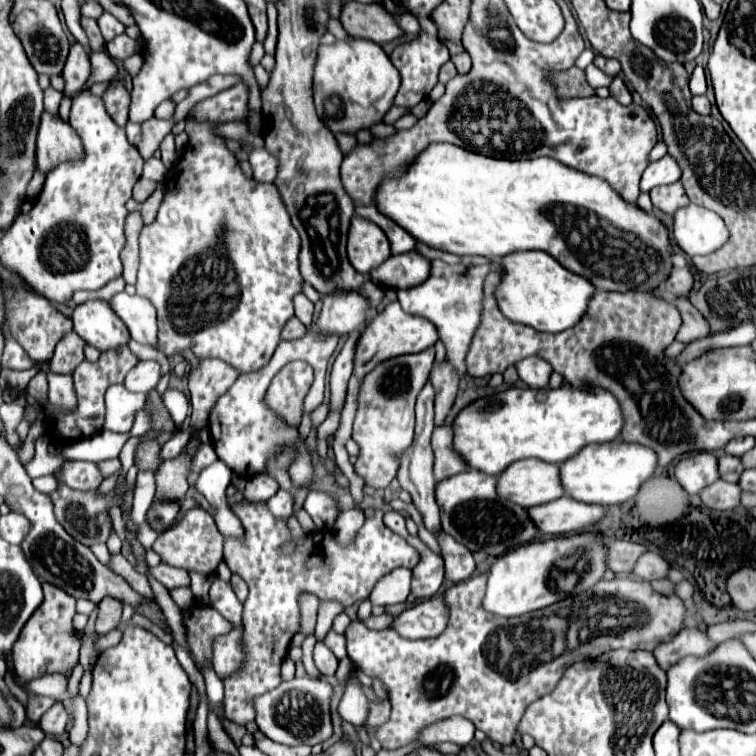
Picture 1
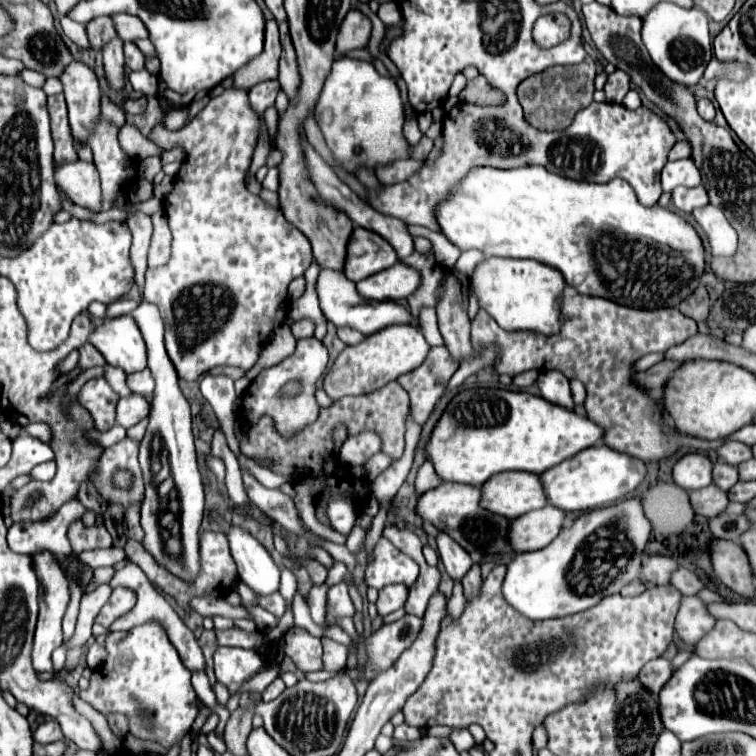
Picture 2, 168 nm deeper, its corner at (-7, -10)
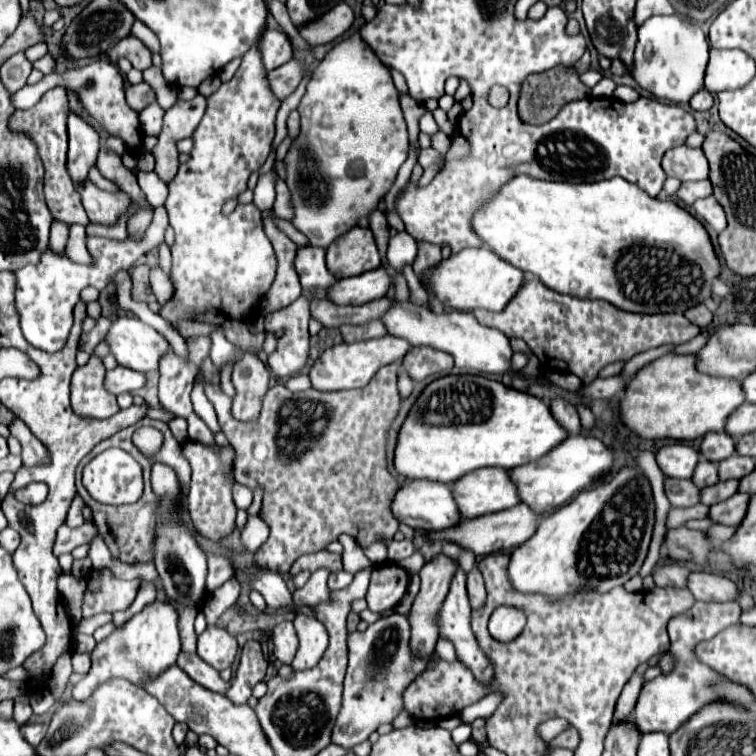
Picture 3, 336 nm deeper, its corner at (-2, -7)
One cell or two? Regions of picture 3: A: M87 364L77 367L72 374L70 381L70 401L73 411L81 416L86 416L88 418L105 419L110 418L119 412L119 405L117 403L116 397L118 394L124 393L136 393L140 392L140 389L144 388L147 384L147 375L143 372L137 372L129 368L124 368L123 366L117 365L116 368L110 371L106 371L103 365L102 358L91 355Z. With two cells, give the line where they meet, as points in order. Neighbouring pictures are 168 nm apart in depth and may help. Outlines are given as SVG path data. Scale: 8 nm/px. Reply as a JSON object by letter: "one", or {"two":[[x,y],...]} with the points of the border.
{"A":{"two":[[106,371],[104,386],[116,396]]}}

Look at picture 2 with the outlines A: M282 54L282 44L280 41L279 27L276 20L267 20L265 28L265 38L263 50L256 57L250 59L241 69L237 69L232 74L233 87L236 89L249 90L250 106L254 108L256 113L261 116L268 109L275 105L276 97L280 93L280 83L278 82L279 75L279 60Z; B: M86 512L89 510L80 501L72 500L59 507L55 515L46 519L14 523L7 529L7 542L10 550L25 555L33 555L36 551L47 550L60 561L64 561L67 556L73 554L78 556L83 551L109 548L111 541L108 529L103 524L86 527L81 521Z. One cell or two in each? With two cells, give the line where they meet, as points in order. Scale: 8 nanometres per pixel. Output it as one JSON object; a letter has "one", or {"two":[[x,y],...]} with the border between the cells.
{"A":{"two":[[276,78],[258,82],[249,90]]},"B":{"two":[[80,520],[76,520],[66,531],[66,536],[73,553]]}}

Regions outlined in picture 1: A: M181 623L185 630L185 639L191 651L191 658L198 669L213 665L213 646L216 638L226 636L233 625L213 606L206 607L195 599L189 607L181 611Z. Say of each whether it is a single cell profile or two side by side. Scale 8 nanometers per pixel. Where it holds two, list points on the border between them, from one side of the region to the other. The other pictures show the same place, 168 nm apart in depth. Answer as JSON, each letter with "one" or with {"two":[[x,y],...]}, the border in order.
{"A":"one"}

